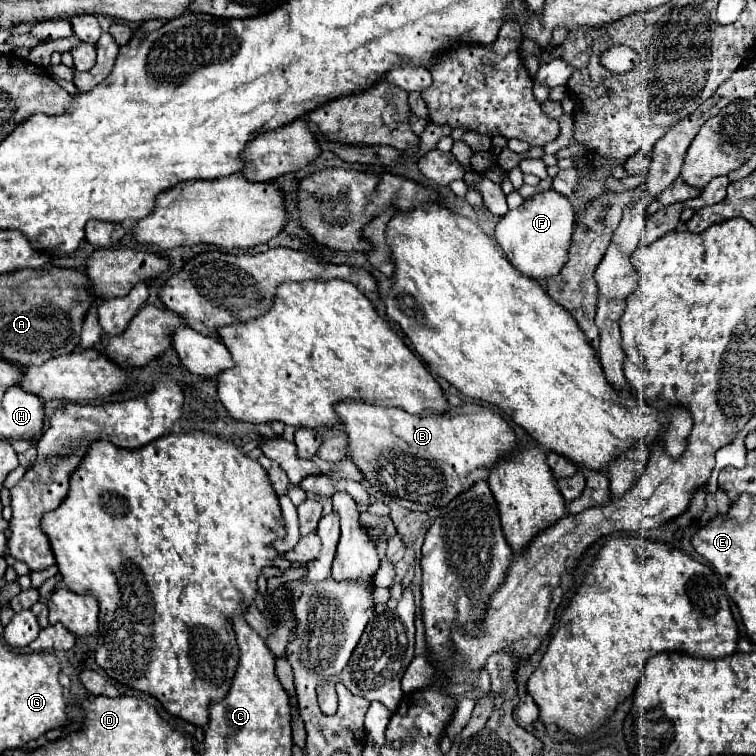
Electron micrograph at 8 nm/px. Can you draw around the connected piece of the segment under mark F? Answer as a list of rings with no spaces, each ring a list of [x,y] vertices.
[[[547,190],[535,194],[533,198],[527,198],[519,208],[509,210],[497,224],[495,238],[503,248],[507,260],[523,276],[533,280],[551,278],[559,274],[559,270],[567,262],[567,248],[571,244],[573,222],[575,222],[575,212],[571,202],[565,196]]]

